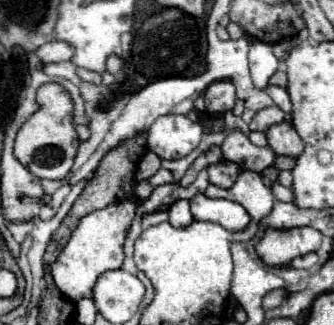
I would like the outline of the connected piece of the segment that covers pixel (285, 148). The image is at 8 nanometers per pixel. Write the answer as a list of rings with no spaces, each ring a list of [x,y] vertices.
[[[278,123],[272,125],[266,131],[266,139],[268,139],[268,147],[276,153],[276,155],[286,155],[286,157],[298,157],[304,149],[302,139],[298,137],[296,129],[292,127],[292,123]]]

